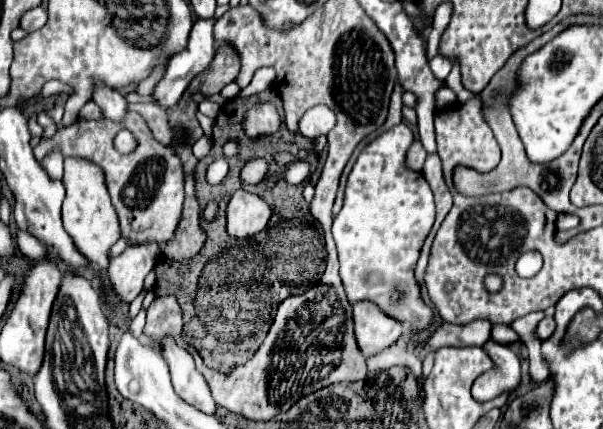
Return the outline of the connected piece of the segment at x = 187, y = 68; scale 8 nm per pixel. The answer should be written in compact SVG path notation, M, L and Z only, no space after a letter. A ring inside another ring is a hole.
M214 17L212 19L196 19L190 31L188 45L182 53L176 53L168 63L166 75L158 83L154 97L160 107L174 109L180 95L188 87L188 83L202 73L216 55L216 39L214 39Z

